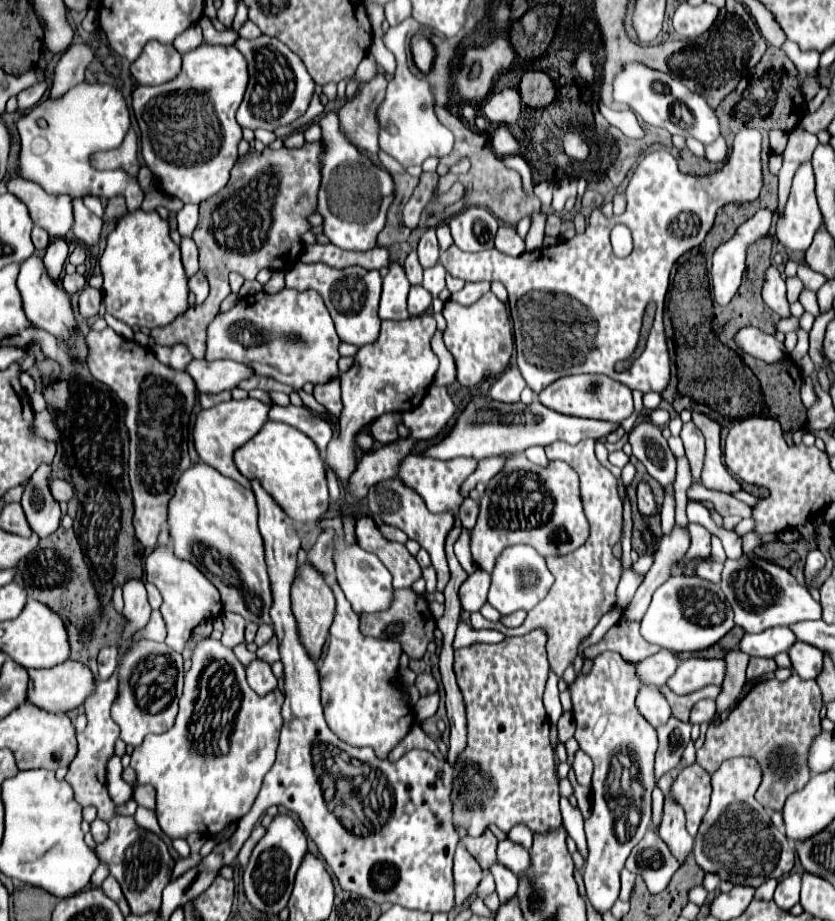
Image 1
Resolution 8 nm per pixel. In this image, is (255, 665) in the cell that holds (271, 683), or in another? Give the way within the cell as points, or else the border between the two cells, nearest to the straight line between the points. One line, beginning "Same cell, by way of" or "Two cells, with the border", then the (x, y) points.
Same cell, by way of (266, 673)

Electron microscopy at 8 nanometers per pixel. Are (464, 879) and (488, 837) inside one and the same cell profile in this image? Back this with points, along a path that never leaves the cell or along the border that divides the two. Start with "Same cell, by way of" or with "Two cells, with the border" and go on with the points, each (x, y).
Two cells, with the border (461, 843), (467, 848), (467, 851), (471, 853), (473, 857), (475, 857), (477, 863), (479, 863), (479, 865), (481, 866), (481, 869), (485, 871)

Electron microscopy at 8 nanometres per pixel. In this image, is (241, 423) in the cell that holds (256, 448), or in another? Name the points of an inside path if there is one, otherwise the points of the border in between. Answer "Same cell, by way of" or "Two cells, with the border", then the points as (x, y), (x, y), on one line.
Two cells, with the border (249, 480), (236, 468), (235, 453), (239, 450), (239, 447), (246, 445), (247, 441), (251, 441), (261, 431), (263, 425), (269, 421)

